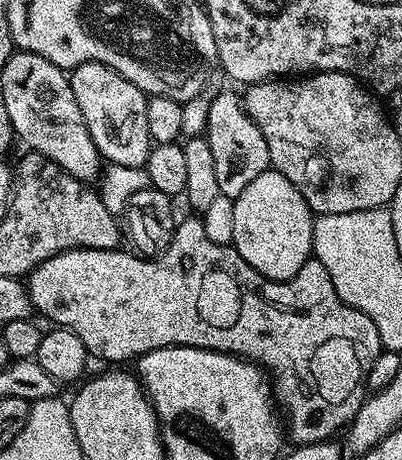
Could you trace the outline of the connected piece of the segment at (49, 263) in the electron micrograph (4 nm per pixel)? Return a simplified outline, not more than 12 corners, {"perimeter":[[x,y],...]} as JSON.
{"perimeter":[[202,218],[158,257],[62,251],[32,308],[126,364],[263,368],[292,444],[355,418],[381,350],[319,259],[266,279]]}

